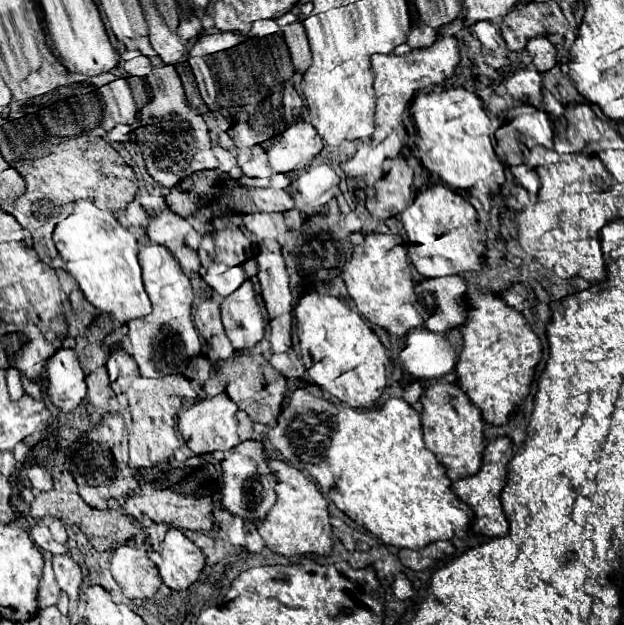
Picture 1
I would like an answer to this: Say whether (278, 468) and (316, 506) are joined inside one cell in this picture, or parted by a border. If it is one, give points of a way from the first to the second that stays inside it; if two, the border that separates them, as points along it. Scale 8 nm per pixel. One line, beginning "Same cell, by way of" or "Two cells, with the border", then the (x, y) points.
Same cell, by way of (294, 476)

